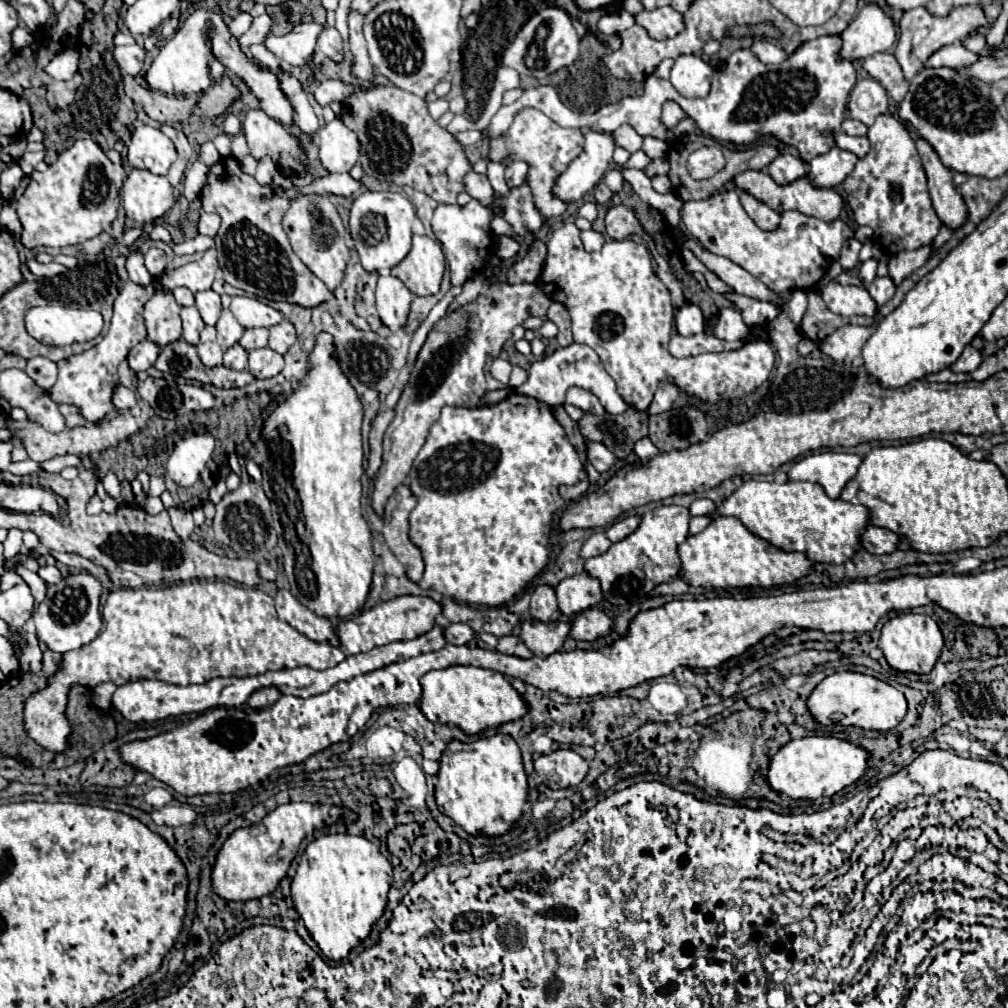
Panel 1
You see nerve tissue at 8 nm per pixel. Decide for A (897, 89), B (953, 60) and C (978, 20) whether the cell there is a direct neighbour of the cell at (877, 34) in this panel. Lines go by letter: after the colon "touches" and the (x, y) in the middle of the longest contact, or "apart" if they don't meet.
A: touches (874, 54)
B: apart
C: touches (896, 36)

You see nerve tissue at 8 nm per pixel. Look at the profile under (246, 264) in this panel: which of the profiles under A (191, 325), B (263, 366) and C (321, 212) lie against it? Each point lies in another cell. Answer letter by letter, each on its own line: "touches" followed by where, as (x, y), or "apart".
A: apart
B: apart
C: touches (298, 256)

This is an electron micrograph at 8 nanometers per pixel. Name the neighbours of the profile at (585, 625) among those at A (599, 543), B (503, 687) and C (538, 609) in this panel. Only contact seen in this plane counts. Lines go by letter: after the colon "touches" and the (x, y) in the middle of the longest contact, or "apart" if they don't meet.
A: apart
B: apart
C: apart

